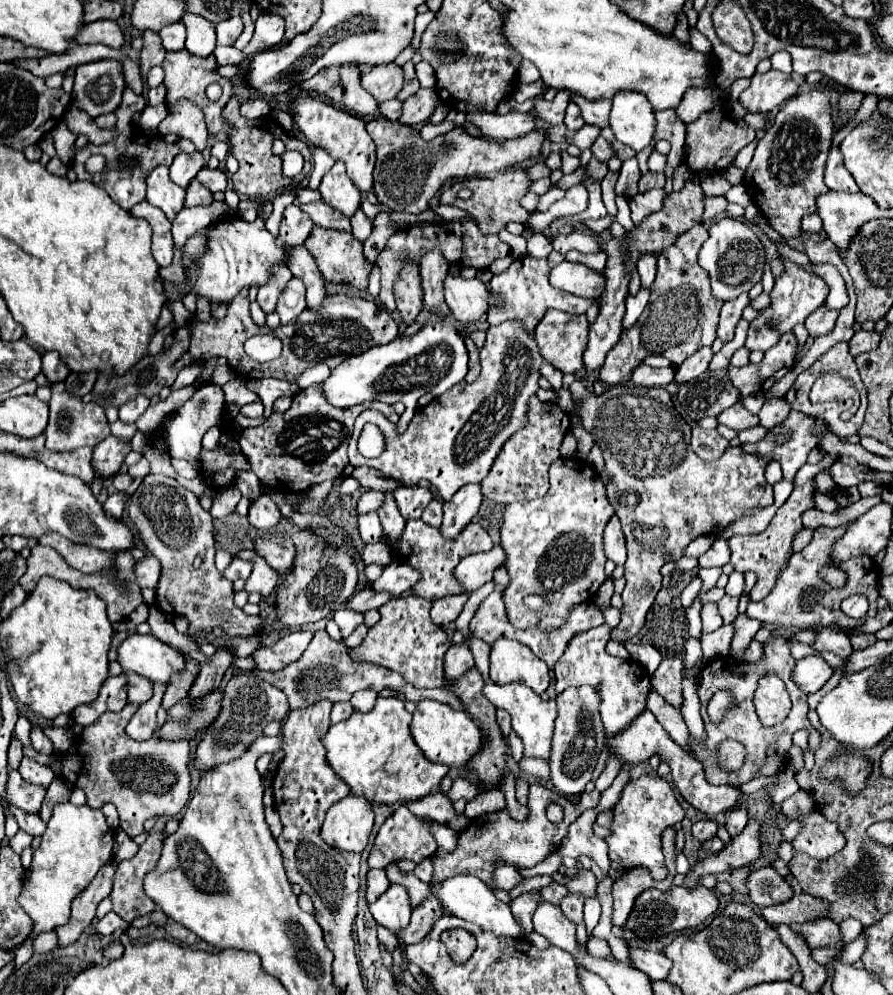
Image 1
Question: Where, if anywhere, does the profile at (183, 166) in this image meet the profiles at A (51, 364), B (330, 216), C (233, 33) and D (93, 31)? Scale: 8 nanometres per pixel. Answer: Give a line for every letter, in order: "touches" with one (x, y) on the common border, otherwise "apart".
A: apart
B: apart
C: apart
D: apart

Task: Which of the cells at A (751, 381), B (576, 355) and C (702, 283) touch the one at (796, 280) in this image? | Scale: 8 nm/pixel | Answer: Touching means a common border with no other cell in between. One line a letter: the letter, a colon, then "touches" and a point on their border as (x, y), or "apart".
A: touches (778, 340)
B: apart
C: apart

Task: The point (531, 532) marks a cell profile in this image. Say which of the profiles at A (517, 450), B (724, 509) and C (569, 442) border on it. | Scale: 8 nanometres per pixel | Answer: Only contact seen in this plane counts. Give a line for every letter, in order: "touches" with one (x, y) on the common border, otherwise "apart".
A: touches (541, 496)
B: touches (605, 492)
C: touches (568, 457)

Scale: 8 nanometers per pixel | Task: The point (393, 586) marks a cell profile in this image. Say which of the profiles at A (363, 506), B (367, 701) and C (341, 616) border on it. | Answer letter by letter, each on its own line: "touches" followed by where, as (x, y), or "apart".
A: apart
B: apart
C: apart

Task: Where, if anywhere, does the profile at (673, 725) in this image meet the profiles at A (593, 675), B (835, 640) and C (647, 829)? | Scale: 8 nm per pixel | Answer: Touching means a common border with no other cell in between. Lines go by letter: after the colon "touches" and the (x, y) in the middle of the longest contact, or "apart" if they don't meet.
A: touches (647, 698)
B: apart
C: apart

